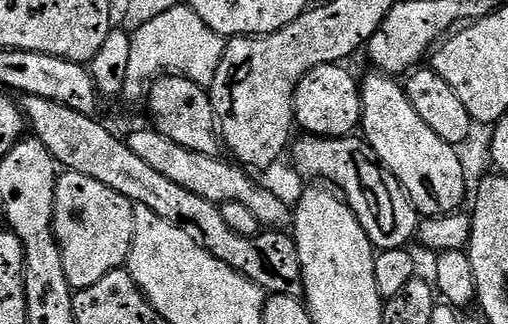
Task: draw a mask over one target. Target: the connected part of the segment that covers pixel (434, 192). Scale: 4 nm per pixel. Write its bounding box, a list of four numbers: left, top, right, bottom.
[361,71,469,218]

